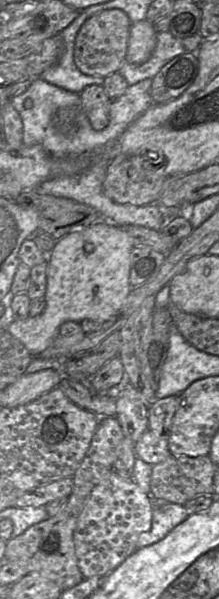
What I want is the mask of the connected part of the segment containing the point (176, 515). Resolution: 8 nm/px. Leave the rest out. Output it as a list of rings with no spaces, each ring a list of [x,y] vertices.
[[[153,501],[151,527],[141,533],[136,549],[143,548],[162,540],[171,530],[181,524],[188,514],[183,505]]]

